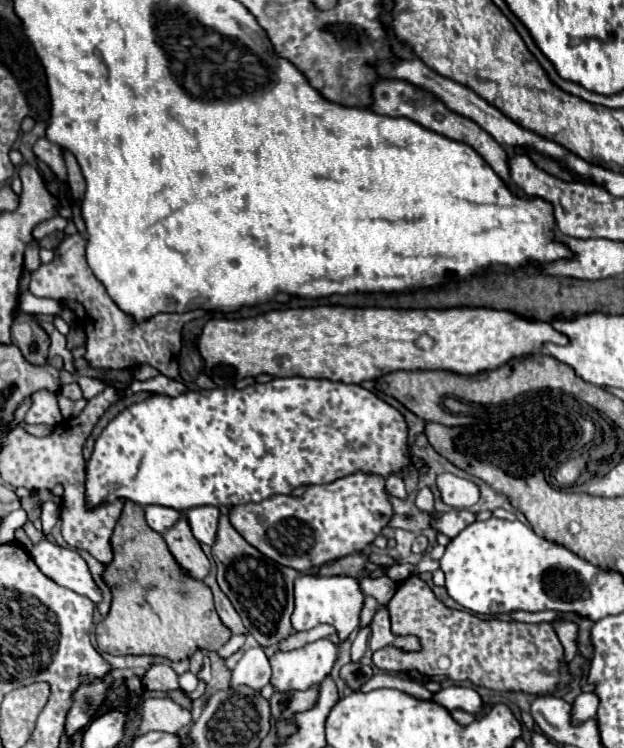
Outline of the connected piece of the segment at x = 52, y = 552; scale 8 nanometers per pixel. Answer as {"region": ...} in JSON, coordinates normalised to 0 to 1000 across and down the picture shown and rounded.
{"region":[[[67,721],[61,729],[54,729],[48,742],[61,761],[74,771],[87,774],[93,782],[103,782],[128,795],[138,795],[151,806],[163,801],[160,787],[144,771],[138,750],[128,745],[122,734],[96,731],[90,726],[80,726],[77,721]]]}

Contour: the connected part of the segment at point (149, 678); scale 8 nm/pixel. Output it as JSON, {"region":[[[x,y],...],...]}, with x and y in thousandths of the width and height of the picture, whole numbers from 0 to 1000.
{"region":[[[247,886],[228,902],[228,918],[237,924],[276,924],[285,921],[285,902],[276,892]]]}

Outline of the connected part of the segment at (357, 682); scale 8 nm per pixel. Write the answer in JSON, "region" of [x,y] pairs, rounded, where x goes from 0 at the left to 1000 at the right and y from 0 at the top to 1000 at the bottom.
{"region":[[[558,886],[545,894],[545,905],[554,910],[558,918],[574,924],[580,918],[580,913],[587,913],[596,905],[596,894],[580,886]]]}

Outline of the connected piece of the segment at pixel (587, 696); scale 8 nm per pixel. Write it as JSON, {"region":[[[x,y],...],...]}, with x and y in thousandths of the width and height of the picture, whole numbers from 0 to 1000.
{"region":[[[929,926],[917,940],[917,953],[913,953],[917,969],[933,969],[936,964],[952,961],[955,948],[958,948],[958,932],[952,926]]]}

